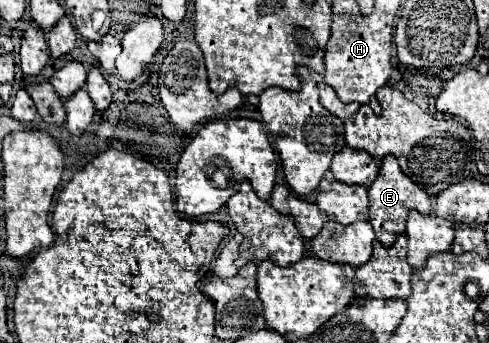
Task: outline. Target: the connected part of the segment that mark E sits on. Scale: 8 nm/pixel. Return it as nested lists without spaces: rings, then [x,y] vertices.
[[[389,154],[381,162],[377,180],[369,186],[369,222],[375,230],[377,240],[383,246],[391,246],[395,242],[395,236],[405,232],[405,220],[411,210],[417,210],[421,214],[429,214],[431,212],[431,198],[423,188],[419,188],[415,182],[411,182],[401,172],[395,156]]]

